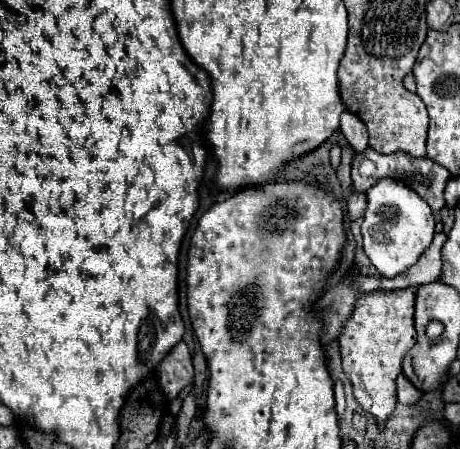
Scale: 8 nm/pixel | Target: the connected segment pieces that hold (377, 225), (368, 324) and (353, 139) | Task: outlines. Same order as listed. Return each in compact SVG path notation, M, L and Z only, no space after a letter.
M380 179L366 191L366 211L362 221L364 251L372 265L384 277L396 277L398 273L412 267L422 251L432 243L434 217L432 209L424 199L416 195L408 185L396 179Z
M416 287L360 295L350 319L344 321L338 337L342 367L354 385L356 401L378 423L384 423L384 419L388 419L396 407L396 377L402 373L402 359L416 343L414 299Z
M350 111L342 113L342 121L340 121L340 131L346 137L346 141L352 145L352 149L356 153L364 153L368 147L368 133L366 133L366 125L356 119L356 115L352 115Z

